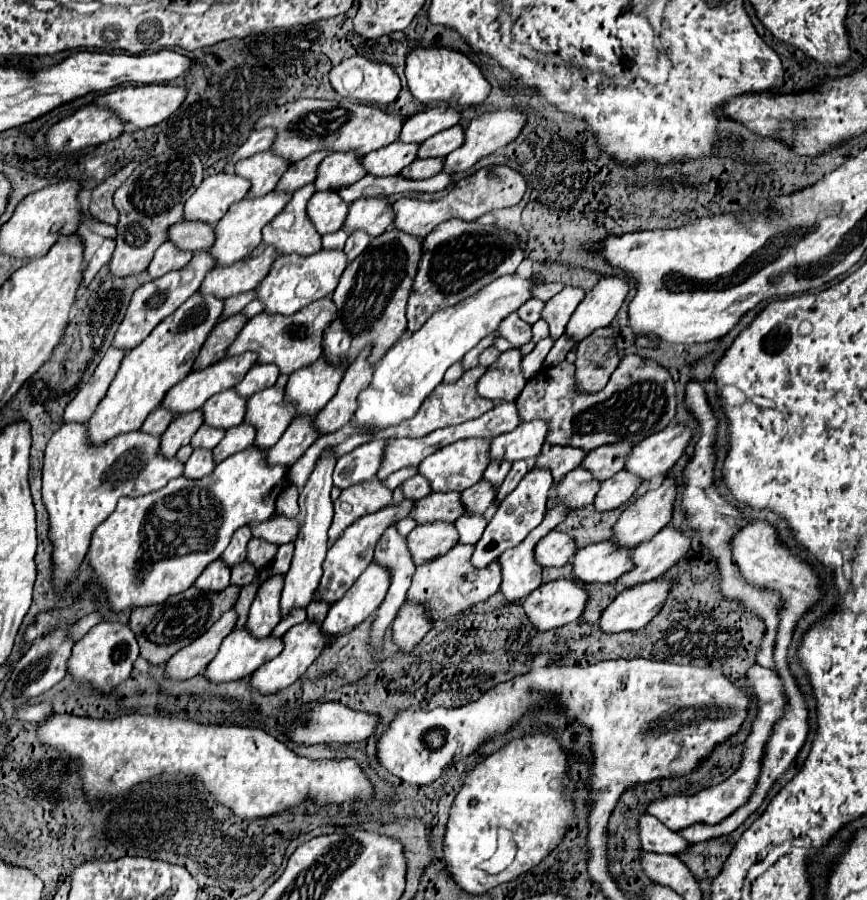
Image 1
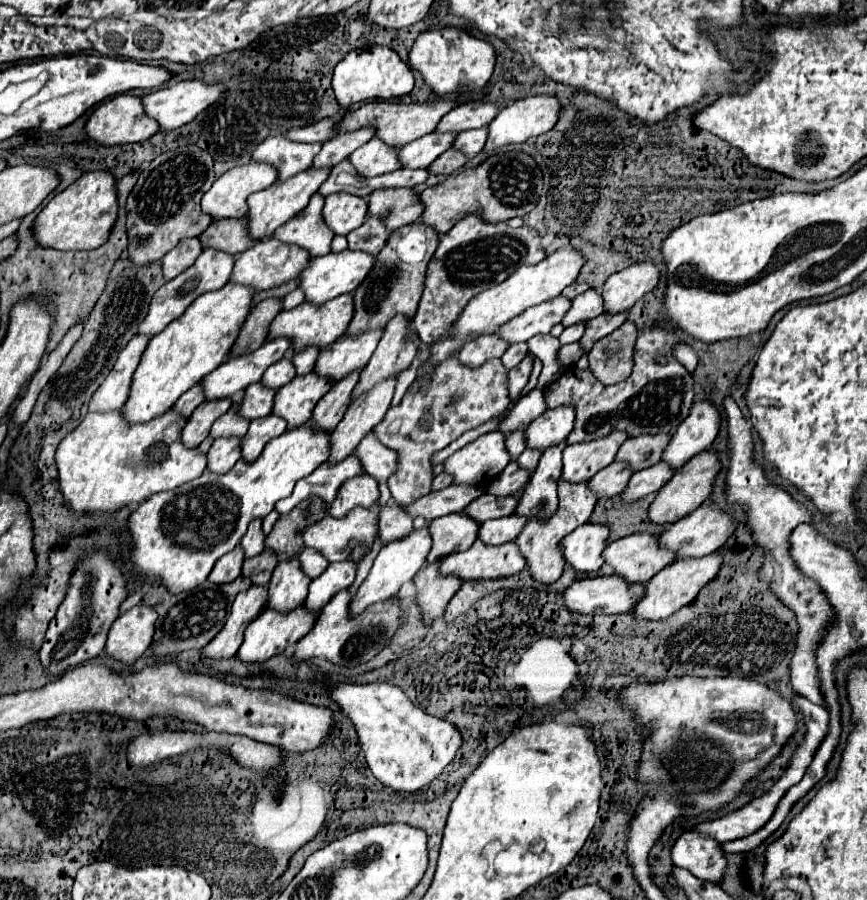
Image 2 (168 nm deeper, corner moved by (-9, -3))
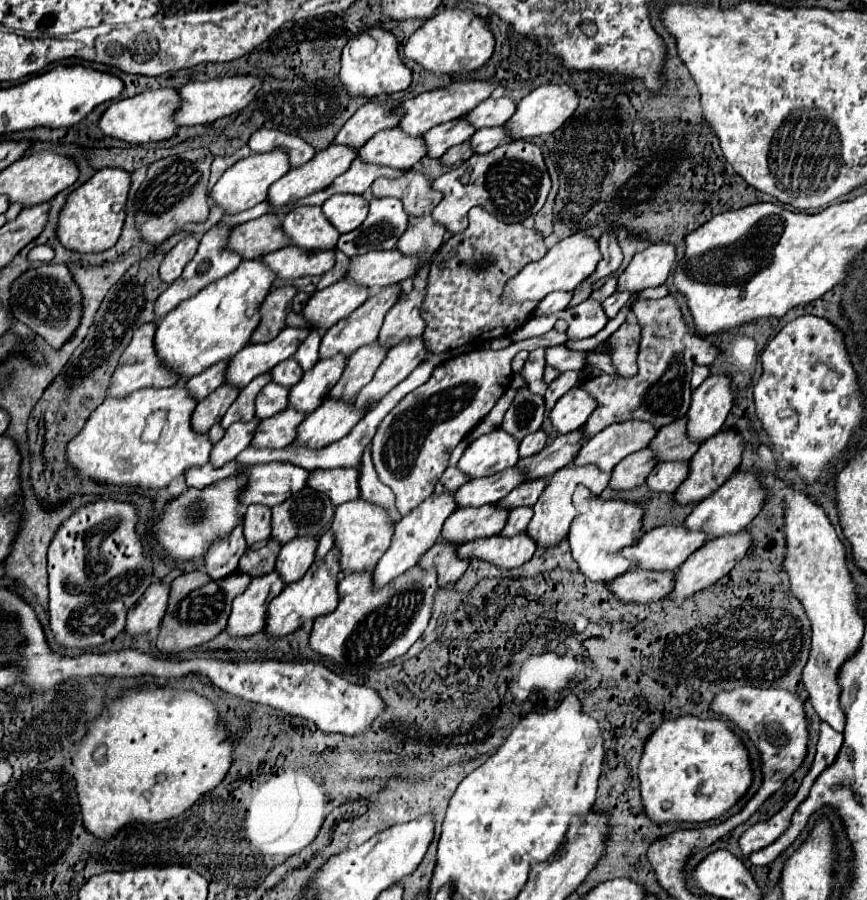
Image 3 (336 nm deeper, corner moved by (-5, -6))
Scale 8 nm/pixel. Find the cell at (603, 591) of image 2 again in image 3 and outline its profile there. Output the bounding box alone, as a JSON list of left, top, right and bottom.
[605,571,673,603]

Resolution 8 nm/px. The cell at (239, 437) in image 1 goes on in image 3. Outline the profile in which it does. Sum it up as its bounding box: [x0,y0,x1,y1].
[251,409,305,449]

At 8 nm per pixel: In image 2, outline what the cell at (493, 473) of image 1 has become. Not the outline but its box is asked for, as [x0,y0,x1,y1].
[505,424,527,460]

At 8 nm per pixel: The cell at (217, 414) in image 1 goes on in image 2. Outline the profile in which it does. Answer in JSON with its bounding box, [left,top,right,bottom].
[239,382,275,420]

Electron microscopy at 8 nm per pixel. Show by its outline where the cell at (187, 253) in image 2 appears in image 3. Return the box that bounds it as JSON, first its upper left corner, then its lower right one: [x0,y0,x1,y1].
[161,237,199,283]

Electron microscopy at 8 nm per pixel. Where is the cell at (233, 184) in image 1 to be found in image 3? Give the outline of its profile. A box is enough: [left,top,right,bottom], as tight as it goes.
[211,151,289,215]

